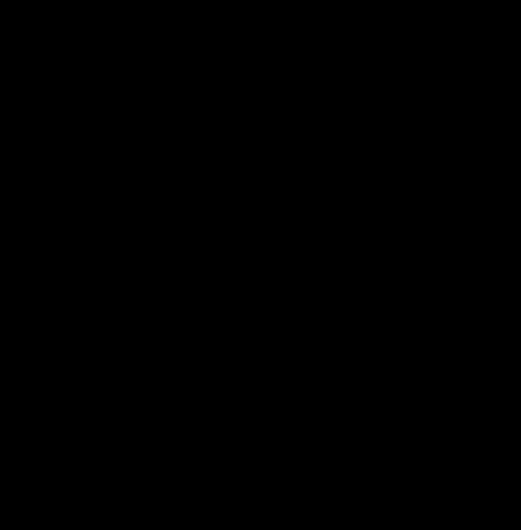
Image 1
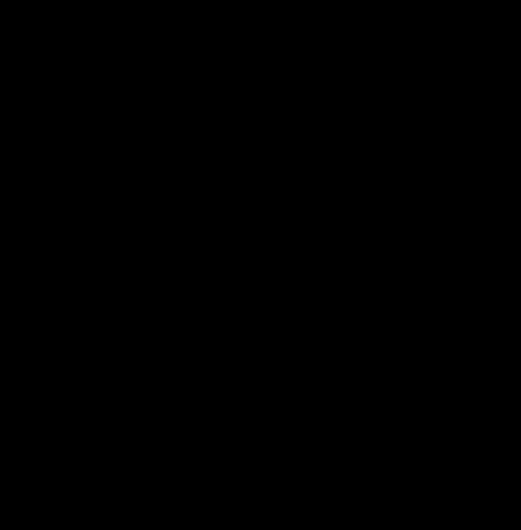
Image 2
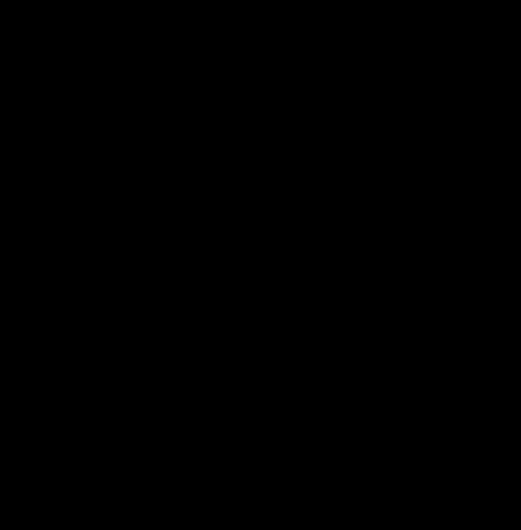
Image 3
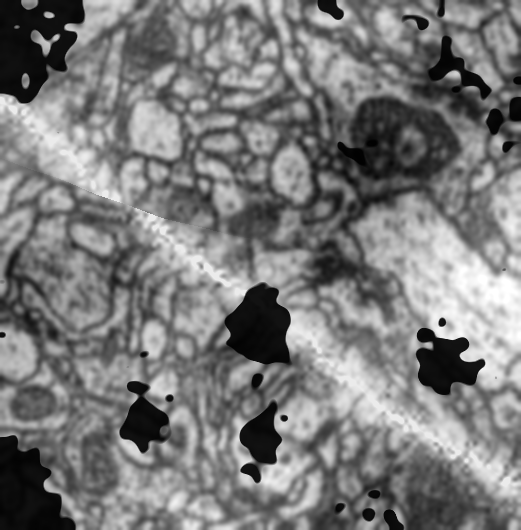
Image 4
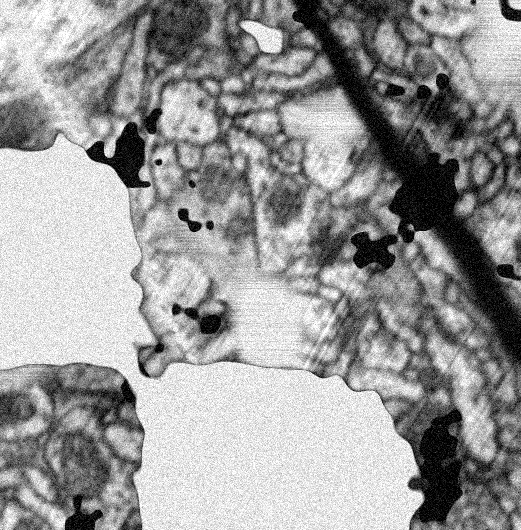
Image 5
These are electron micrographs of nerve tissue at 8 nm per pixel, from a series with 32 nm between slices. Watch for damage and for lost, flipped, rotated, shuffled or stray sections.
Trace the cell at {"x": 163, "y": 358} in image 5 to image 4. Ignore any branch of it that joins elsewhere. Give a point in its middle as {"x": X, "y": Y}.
{"x": 166, "y": 385}

